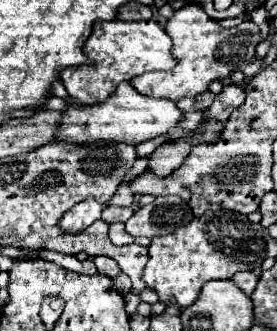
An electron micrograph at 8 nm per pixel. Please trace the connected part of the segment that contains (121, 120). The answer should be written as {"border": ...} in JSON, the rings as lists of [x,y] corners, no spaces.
{"border":[[[122,82],[116,92],[102,104],[96,106],[82,106],[74,100],[68,100],[70,108],[66,110],[56,140],[64,142],[96,142],[96,140],[114,140],[124,144],[140,144],[146,140],[154,140],[158,136],[164,136],[170,128],[176,128],[184,116],[184,112],[176,106],[172,100],[164,98],[148,98],[134,90],[128,82]]]}

